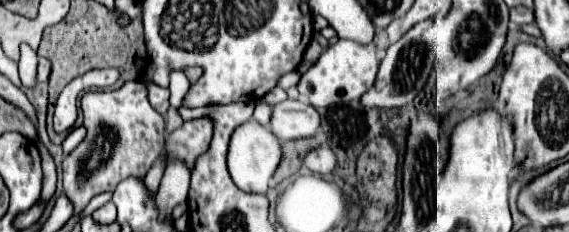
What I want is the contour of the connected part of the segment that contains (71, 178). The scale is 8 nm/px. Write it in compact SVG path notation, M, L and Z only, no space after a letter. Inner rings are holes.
M124 82L124 86L116 92L88 92L82 98L82 112L84 112L84 128L88 130L84 142L64 158L62 172L64 172L64 192L74 204L74 212L82 212L82 208L90 202L92 196L102 192L114 192L118 182L128 176L144 178L154 160L162 154L166 144L166 128L164 118L152 108L148 102L148 88L142 82Z

